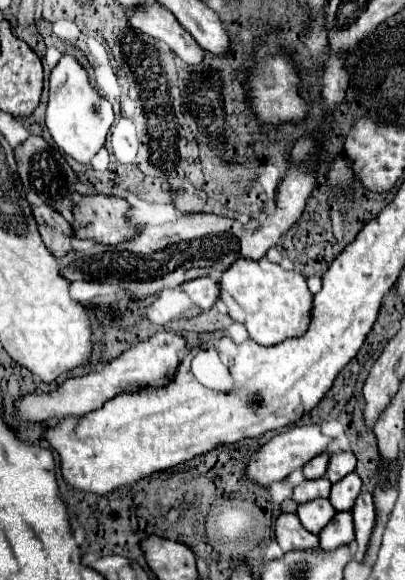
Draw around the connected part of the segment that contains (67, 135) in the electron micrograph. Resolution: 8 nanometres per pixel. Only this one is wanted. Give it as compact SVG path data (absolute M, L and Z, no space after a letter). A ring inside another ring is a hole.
M64 55L52 69L50 99L46 109L46 125L56 145L78 163L90 165L90 159L100 151L100 147L104 147L112 121L112 105L92 89L86 69L72 55Z

